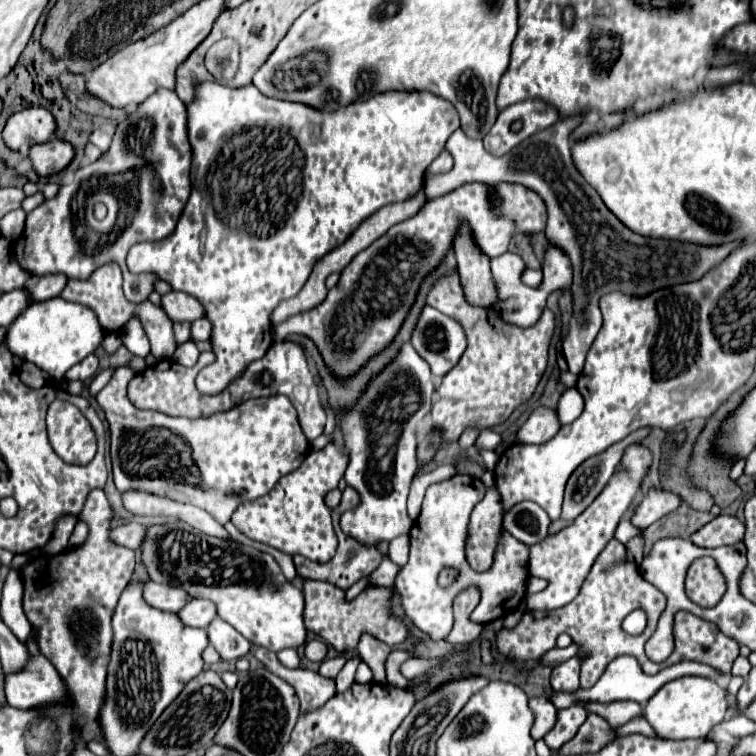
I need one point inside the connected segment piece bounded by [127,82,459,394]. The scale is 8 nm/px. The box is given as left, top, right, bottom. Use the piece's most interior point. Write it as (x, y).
(249, 237)

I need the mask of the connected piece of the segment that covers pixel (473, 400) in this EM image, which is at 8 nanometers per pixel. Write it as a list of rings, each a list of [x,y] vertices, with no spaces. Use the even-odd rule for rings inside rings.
[[[457,274],[439,280],[429,292],[427,304],[451,318],[457,318],[469,340],[467,352],[437,388],[437,400],[431,410],[433,424],[443,430],[445,440],[457,440],[469,426],[485,430],[505,422],[511,412],[535,392],[547,368],[547,348],[555,328],[553,312],[545,308],[535,326],[515,328],[513,324],[503,322],[495,310],[467,304]]]

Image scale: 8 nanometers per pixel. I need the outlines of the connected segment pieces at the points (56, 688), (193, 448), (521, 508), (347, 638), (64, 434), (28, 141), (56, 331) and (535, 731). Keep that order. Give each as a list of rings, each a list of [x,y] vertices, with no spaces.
[[[31,630],[29,638],[25,640],[25,646],[27,646],[27,652],[29,652],[29,660],[27,660],[25,668],[21,668],[19,672],[5,674],[7,702],[11,706],[17,706],[17,708],[35,708],[35,706],[43,706],[43,704],[51,704],[51,702],[63,702],[67,698],[67,688],[63,686],[63,680],[61,680],[59,672],[55,670],[55,666],[39,650],[35,630]]]
[[[123,365],[117,368],[107,386],[97,394],[97,404],[103,408],[111,432],[113,476],[119,492],[147,492],[181,504],[193,504],[207,510],[221,524],[229,522],[235,508],[245,500],[255,500],[273,490],[281,476],[299,468],[307,458],[309,442],[297,422],[297,412],[287,396],[263,396],[235,406],[231,412],[221,412],[211,418],[187,420],[171,418],[159,412],[135,408],[127,398],[127,384],[135,372]]]
[[[521,502],[503,518],[505,530],[509,530],[527,546],[543,542],[549,536],[549,524],[551,518],[547,516],[547,512],[533,502]]]
[[[305,580],[305,610],[303,610],[303,620],[309,632],[315,632],[321,636],[325,642],[329,642],[339,654],[357,648],[359,638],[367,632],[373,638],[385,642],[387,646],[395,646],[405,640],[407,636],[407,626],[403,620],[393,618],[389,612],[389,598],[391,590],[389,588],[367,588],[363,590],[355,600],[345,602],[345,592],[335,588],[333,584],[327,582],[315,582],[315,580]]]
[[[55,400],[47,410],[46,425],[53,450],[69,464],[87,464],[97,451],[95,432],[87,418],[69,402]]]
[[[25,108],[9,116],[3,142],[11,150],[47,142],[55,132],[55,118],[45,108]]]
[[[63,298],[45,300],[43,304],[35,302],[27,310],[23,310],[7,328],[5,344],[13,356],[23,356],[23,360],[33,362],[55,380],[61,380],[63,374],[89,356],[103,342],[103,330],[99,330],[99,322],[89,308],[81,304],[67,302]]]
[[[545,696],[529,698],[529,708],[535,712],[535,724],[531,728],[533,740],[541,740],[557,722],[557,708]]]

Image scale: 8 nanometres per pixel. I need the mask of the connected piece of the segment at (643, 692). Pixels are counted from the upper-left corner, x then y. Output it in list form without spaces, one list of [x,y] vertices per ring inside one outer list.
[[[619,656],[619,660],[613,660],[609,666],[607,666],[605,672],[599,678],[599,682],[589,688],[589,690],[575,690],[575,692],[555,692],[551,690],[551,700],[555,702],[557,708],[569,708],[569,706],[575,706],[577,702],[601,702],[601,704],[609,704],[609,702],[615,702],[615,700],[633,700],[633,702],[639,702],[639,704],[647,704],[647,700],[667,682],[675,680],[675,678],[681,678],[681,676],[703,676],[703,678],[711,678],[711,680],[719,680],[719,672],[715,672],[713,668],[707,668],[705,664],[699,664],[699,662],[679,662],[675,666],[669,666],[653,676],[647,676],[645,672],[641,672],[637,660],[633,656]]]

